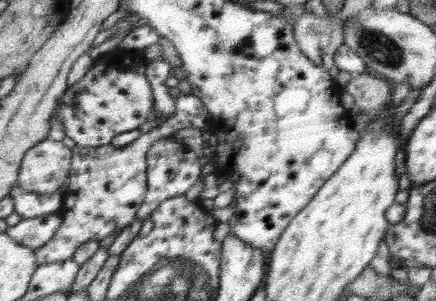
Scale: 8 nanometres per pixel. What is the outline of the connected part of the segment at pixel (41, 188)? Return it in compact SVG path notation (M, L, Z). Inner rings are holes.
M46 138L29 149L28 156L24 158L18 184L29 192L39 194L51 194L56 190L66 188L64 182L70 175L71 161L71 149L65 147L61 141Z

